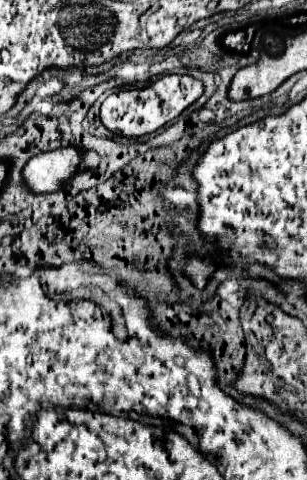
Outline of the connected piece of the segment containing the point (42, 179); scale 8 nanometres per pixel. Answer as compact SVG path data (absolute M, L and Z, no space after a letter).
M65 146L51 152L41 152L25 164L21 176L33 194L55 194L81 172L83 152L77 146Z

